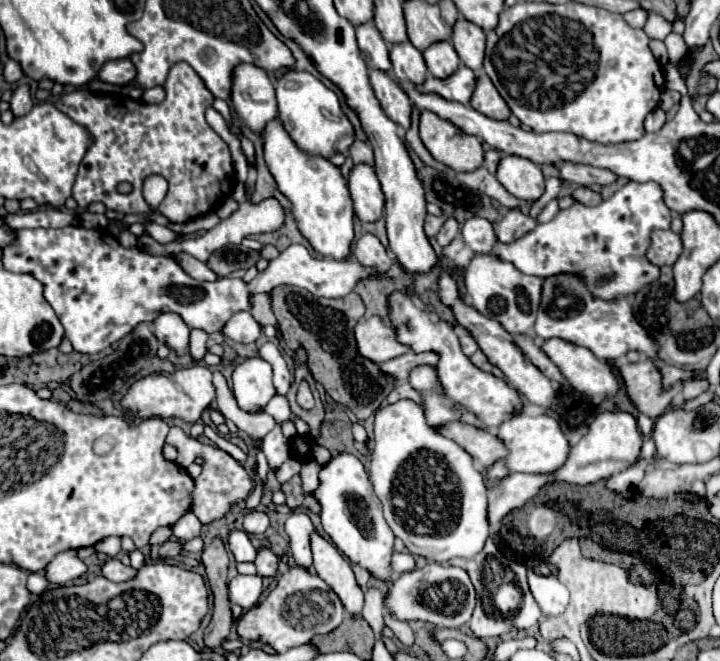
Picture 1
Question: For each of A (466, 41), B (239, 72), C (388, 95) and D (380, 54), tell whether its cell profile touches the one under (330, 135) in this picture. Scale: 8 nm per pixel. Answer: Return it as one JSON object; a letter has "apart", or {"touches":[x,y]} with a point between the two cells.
{"A":"apart","B":{"touches":[276,99]},"C":"apart","D":"apart"}

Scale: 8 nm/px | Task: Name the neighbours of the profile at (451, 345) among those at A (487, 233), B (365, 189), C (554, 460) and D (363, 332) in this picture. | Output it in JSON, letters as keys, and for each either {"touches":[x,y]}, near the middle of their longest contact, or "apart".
{"A":"apart","B":"apart","C":{"touches":[508,419]},"D":{"touches":[395,336]}}

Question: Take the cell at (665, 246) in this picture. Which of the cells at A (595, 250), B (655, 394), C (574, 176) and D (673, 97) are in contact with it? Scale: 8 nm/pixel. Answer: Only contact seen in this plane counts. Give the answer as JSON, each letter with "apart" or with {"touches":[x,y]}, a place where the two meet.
{"A":{"touches":[649,244]},"B":"apart","C":"apart","D":"apart"}

